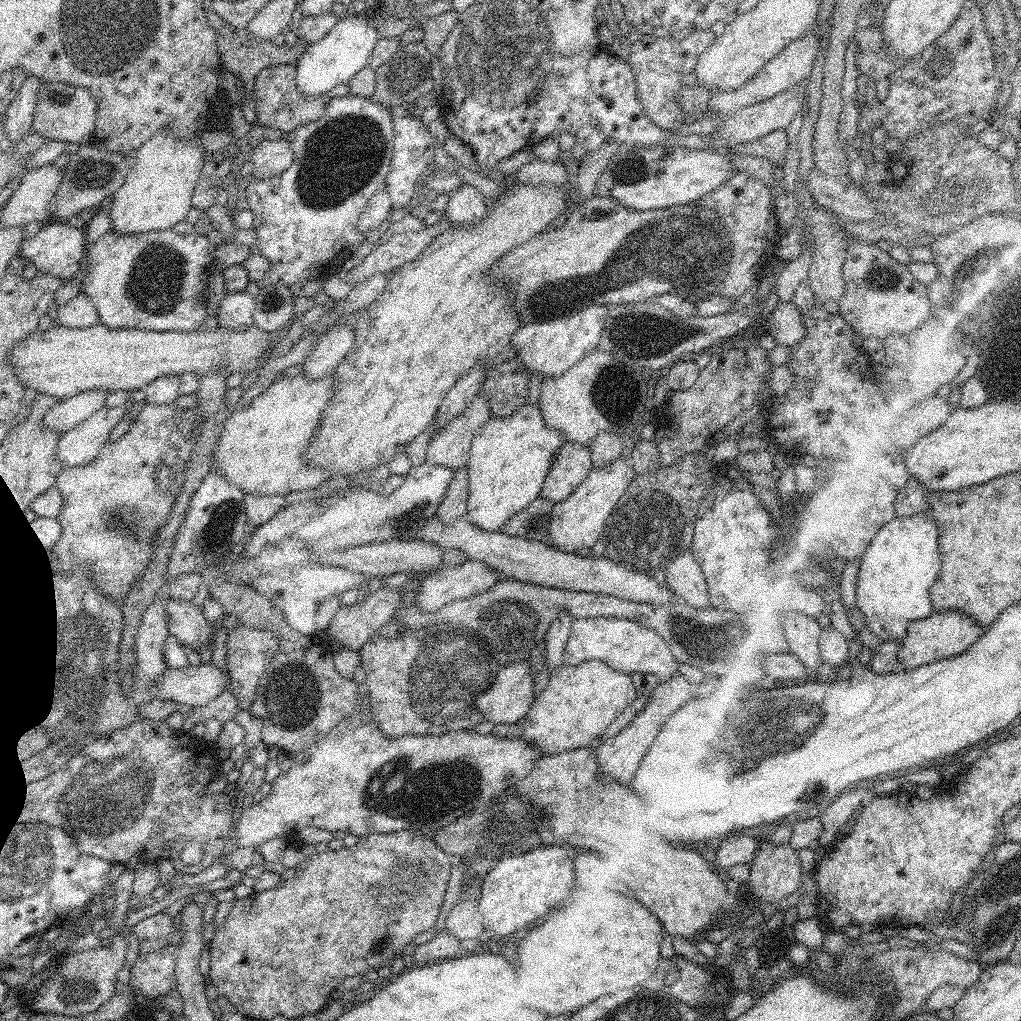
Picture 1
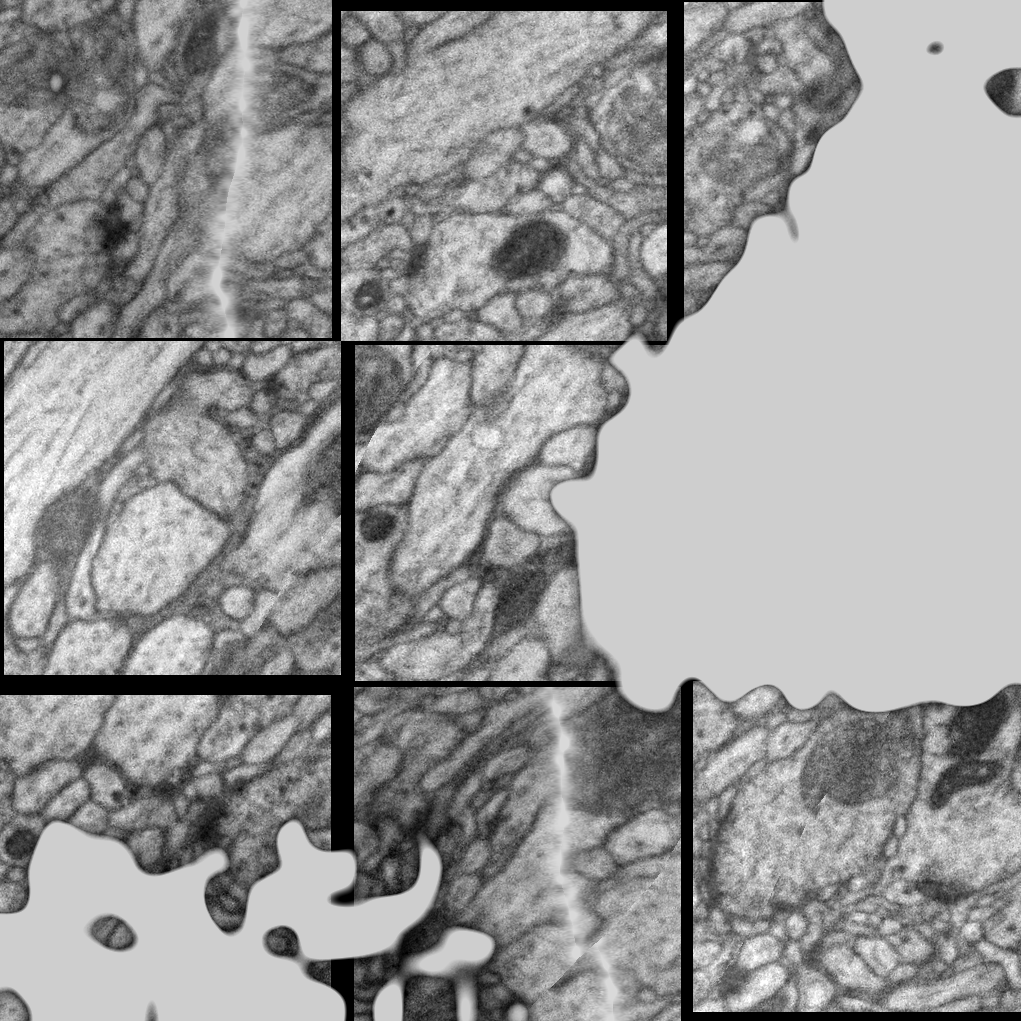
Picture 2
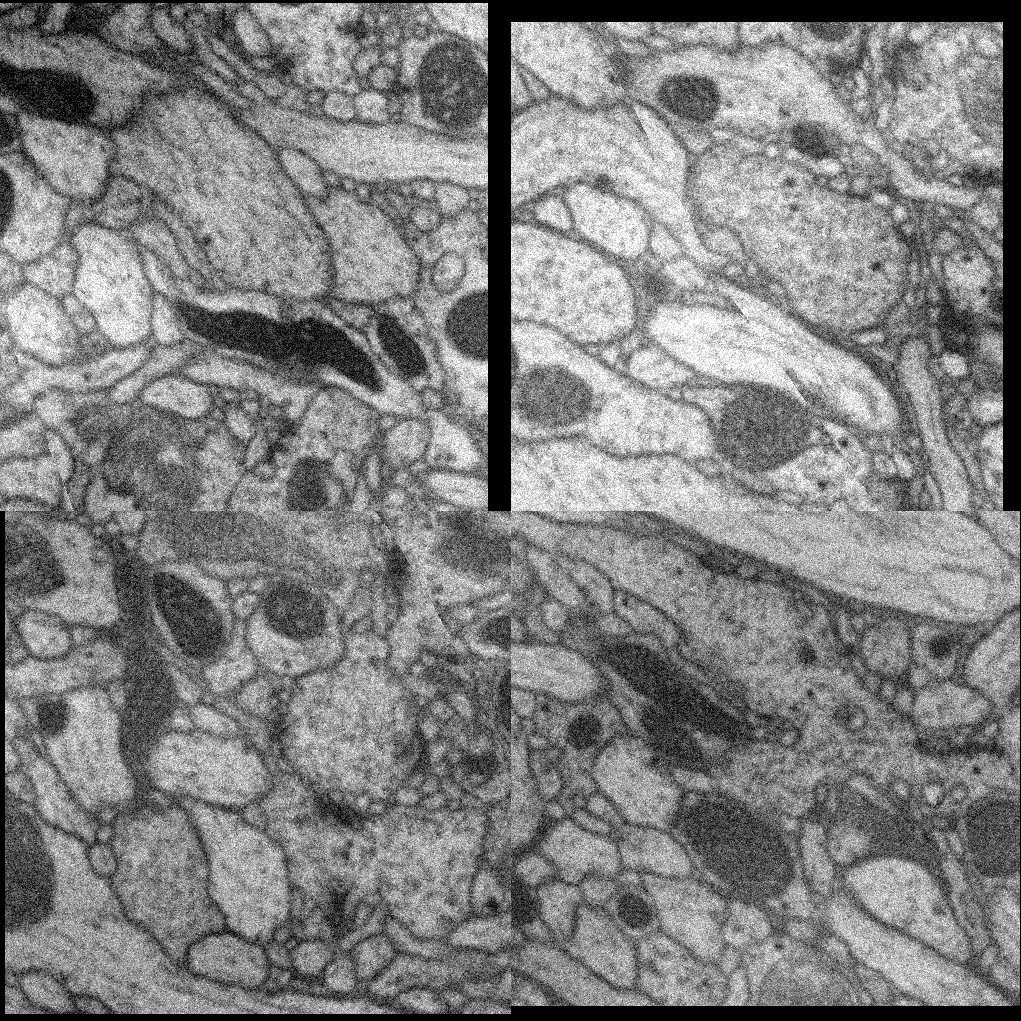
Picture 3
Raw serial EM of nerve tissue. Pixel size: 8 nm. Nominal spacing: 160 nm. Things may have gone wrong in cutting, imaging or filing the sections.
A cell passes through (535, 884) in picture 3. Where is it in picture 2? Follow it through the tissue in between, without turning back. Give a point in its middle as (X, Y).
(105, 789)

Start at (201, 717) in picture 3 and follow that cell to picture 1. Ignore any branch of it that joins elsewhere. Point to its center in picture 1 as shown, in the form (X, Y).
(929, 415)

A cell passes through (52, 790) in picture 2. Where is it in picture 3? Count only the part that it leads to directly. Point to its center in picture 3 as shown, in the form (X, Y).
(558, 900)

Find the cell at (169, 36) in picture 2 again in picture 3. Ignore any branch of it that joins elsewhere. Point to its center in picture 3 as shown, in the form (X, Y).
(181, 396)

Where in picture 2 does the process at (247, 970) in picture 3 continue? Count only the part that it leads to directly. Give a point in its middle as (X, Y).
(548, 960)

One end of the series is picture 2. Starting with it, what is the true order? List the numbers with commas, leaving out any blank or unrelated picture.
2, 1, 3

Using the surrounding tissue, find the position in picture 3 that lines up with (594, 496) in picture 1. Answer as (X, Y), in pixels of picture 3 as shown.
(15, 294)

